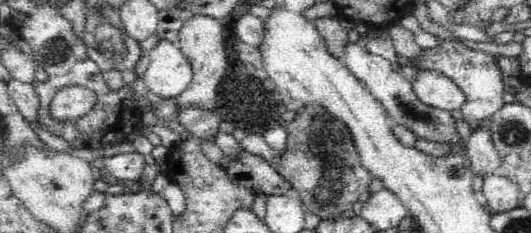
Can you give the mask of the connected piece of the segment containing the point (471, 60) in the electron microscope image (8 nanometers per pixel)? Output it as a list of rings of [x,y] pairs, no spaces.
[[[439,39],[440,44],[434,48],[424,48],[424,52],[417,57],[419,70],[436,70],[443,76],[450,78],[463,92],[466,98],[462,106],[462,116],[471,131],[480,129],[480,123],[486,118],[490,119],[498,110],[502,109],[505,102],[503,94],[508,83],[502,78],[502,71],[492,54],[482,53],[449,39]]]

